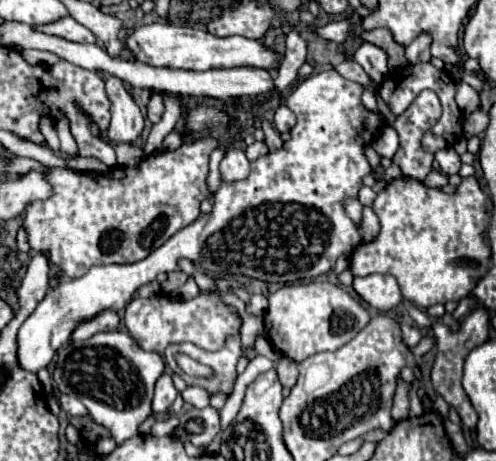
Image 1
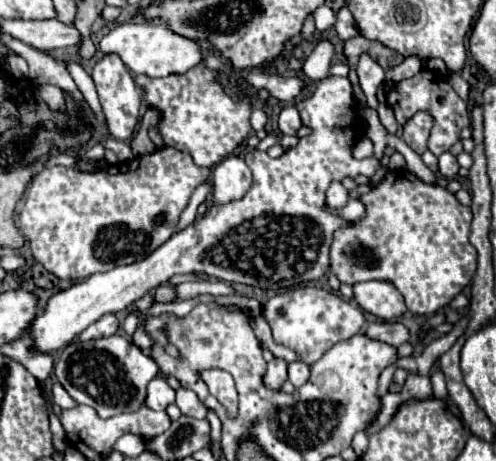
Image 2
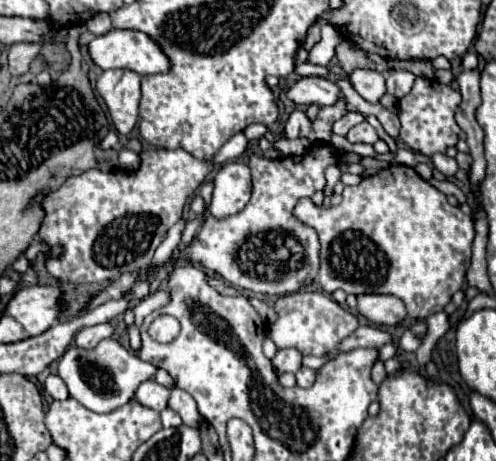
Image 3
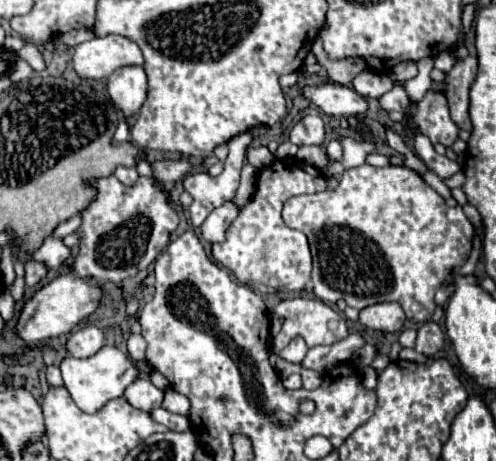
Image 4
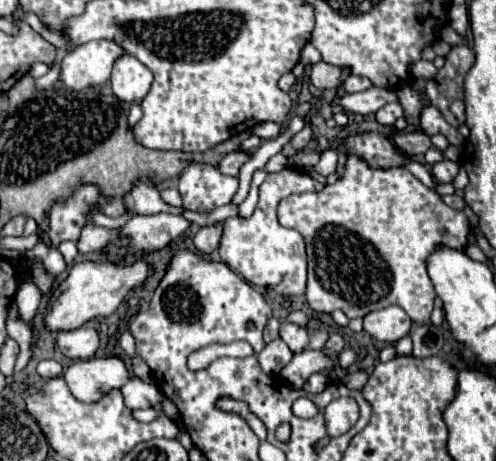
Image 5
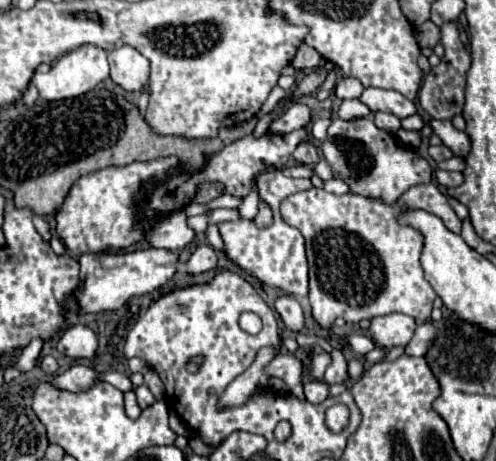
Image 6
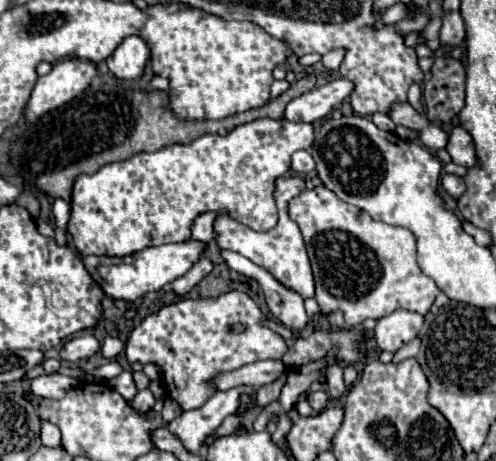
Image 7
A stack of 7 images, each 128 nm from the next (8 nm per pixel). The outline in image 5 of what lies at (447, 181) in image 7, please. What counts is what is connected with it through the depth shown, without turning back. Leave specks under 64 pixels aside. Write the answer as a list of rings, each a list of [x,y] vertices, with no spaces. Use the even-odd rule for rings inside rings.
[[[442,160],[432,166],[432,176],[436,182],[452,182],[458,174],[458,164],[450,160]]]

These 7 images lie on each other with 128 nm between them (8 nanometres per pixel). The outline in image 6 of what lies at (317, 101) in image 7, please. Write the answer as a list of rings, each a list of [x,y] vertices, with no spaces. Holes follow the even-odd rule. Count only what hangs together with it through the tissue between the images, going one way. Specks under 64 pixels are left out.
[[[342,78],[342,80],[338,80],[338,84],[334,88],[334,96],[338,96],[340,100],[344,100],[344,98],[360,98],[362,90],[364,90],[364,86],[360,84],[360,80]],[[292,104],[280,120],[274,120],[270,124],[270,132],[292,132],[296,128],[302,128],[310,122],[312,118],[312,108],[306,104]]]

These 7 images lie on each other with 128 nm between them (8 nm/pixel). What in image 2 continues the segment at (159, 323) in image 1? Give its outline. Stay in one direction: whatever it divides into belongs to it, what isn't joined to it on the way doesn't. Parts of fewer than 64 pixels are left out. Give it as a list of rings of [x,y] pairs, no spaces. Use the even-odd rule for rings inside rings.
[[[144,328],[136,330],[136,332],[134,332],[134,336],[132,336],[132,340],[134,340],[134,344],[136,344],[138,348],[142,348],[144,352],[148,352],[148,350],[150,350],[150,346],[152,346],[152,340],[150,340],[150,336],[144,332]]]

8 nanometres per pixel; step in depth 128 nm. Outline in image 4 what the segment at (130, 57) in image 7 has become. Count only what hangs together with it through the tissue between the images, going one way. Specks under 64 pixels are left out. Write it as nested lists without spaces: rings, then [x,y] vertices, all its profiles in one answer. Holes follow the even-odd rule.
[[[122,66],[108,78],[108,94],[126,118],[132,118],[140,110],[146,100],[146,90],[148,80],[142,66]]]

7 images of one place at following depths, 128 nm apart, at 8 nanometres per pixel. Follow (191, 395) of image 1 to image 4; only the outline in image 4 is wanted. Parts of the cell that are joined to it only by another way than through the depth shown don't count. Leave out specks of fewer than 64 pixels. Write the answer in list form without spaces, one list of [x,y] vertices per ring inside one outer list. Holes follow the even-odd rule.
[[[168,388],[164,392],[164,402],[162,402],[162,408],[166,408],[168,412],[174,412],[174,414],[182,414],[182,416],[188,416],[188,398],[186,396],[180,396],[178,392],[174,392],[172,388]]]

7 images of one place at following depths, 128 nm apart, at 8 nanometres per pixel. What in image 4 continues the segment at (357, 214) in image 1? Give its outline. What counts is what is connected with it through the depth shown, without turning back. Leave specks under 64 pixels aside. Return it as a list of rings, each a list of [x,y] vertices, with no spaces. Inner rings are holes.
[[[302,146],[298,150],[298,158],[304,160],[304,162],[310,162],[312,166],[316,166],[320,170],[328,164],[328,156],[320,146]]]

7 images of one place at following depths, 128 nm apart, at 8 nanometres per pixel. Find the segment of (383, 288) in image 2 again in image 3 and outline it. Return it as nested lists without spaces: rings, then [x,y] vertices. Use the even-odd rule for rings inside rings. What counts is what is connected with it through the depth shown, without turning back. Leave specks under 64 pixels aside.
[[[358,296],[358,312],[380,326],[396,326],[406,318],[404,302],[396,296]]]

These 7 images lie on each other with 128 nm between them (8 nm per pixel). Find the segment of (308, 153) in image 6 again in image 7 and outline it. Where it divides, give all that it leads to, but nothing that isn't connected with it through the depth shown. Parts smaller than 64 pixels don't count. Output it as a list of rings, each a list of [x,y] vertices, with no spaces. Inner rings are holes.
[[[298,150],[292,154],[292,172],[308,174],[314,170],[314,160],[306,150]]]

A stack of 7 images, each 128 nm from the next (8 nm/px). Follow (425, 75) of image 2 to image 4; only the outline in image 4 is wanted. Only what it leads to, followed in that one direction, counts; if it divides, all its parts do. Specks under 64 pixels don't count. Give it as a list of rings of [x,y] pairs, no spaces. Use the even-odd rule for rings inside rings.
[[[430,90],[416,104],[414,122],[418,124],[418,130],[430,138],[432,144],[440,142],[448,148],[458,138],[458,128],[448,116],[448,106],[446,106],[444,96],[440,96],[440,92]]]

